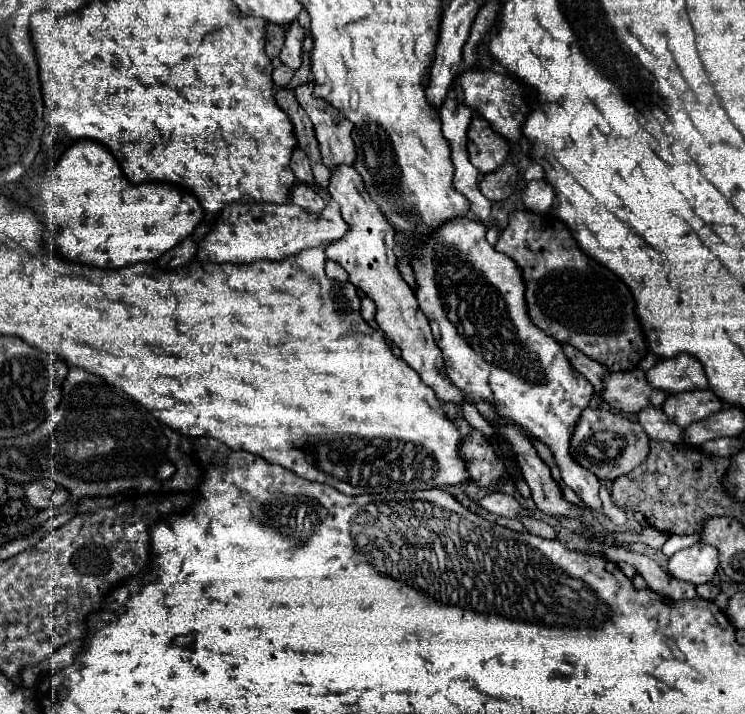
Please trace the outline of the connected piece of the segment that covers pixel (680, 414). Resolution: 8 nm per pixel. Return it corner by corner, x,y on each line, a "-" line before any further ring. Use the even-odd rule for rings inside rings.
709,389
689,391
689,393
671,393
661,405
663,413
677,423
681,429
689,427
691,423
705,419
711,413
721,409
721,401

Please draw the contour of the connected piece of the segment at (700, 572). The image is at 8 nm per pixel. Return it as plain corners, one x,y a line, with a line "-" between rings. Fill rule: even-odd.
695,543
689,549
677,551
673,557
669,557
667,571
679,579
687,581
691,585
709,583
719,567
717,549
705,543

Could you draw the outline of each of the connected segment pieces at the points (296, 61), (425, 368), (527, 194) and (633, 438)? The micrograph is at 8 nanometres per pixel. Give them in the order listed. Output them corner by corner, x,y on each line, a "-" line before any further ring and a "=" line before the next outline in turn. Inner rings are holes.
297,19
287,25
287,37
285,37
283,49
279,53
279,59
281,59
281,63
285,63
291,69
297,69
301,65
301,43
303,43
303,37
305,37
305,31
299,25
=
343,165
333,171
333,177
327,189
333,201
339,203
341,215
345,223
349,225
349,231
339,241
331,243
325,249
327,257
341,263
345,271
349,273
349,281
375,301
375,307
377,307
375,321
379,329
401,349
403,361
417,371
421,381
429,385
441,401
451,401
451,403
465,401
463,391
459,391
447,379
443,371
443,357
439,355
439,347
431,339
431,329
427,327
427,317
423,315
423,311
419,311
419,303
415,299
413,289
403,281
397,269
397,255
393,253
395,229
383,215
383,211
379,211
375,201
367,195
363,179
353,167
=
545,179
529,181
527,187
523,189
523,203
529,211
547,213
553,207
553,189
551,189
551,185
=
587,407
579,417
579,423
575,423
575,431
571,433
571,457
587,471
593,471
597,479
613,481
621,475
627,475
647,459
647,453
649,437
643,427
637,421
629,421
605,409

